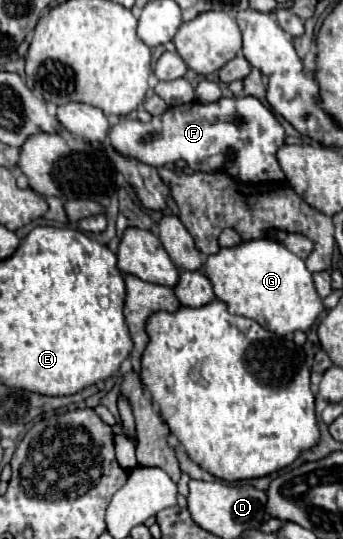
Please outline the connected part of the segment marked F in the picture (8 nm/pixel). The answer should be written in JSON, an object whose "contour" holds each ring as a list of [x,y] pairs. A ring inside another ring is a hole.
{"contour":[[[251,96],[219,98],[211,104],[191,102],[175,108],[171,106],[149,122],[125,118],[111,128],[109,138],[117,152],[137,158],[149,166],[165,166],[185,160],[193,172],[225,172],[239,182],[267,184],[285,180],[275,156],[285,144],[285,130],[273,112]]]}

